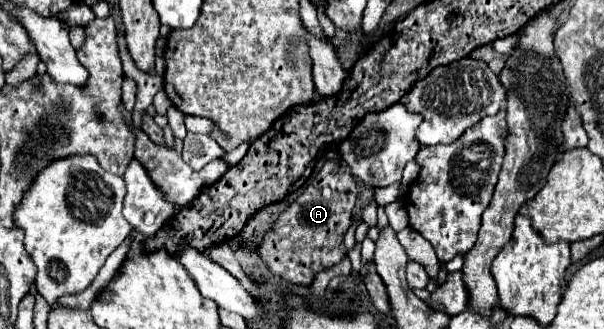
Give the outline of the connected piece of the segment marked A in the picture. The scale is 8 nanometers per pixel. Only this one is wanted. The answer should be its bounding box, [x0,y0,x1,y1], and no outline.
[257,159,357,287]

